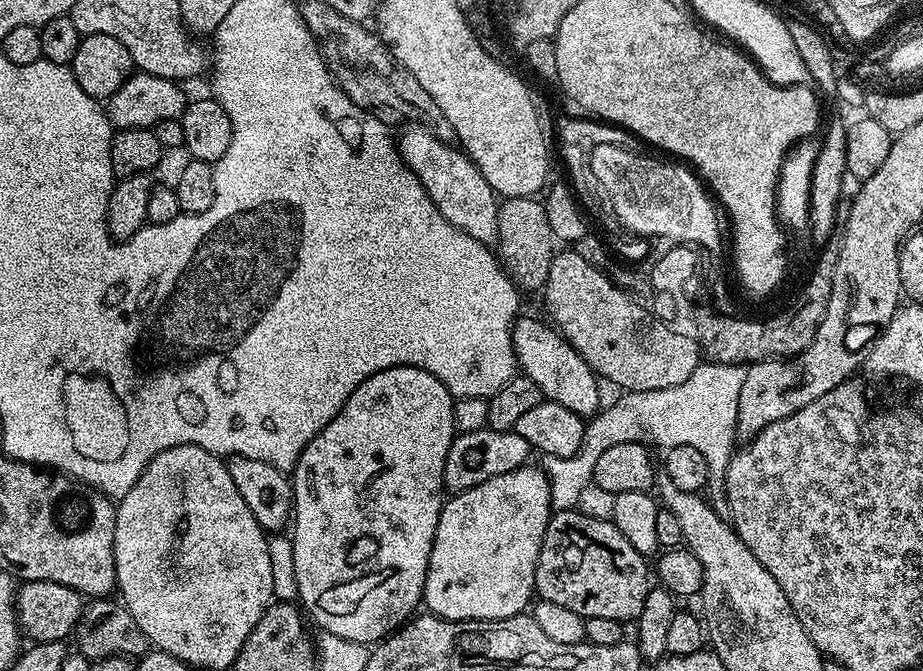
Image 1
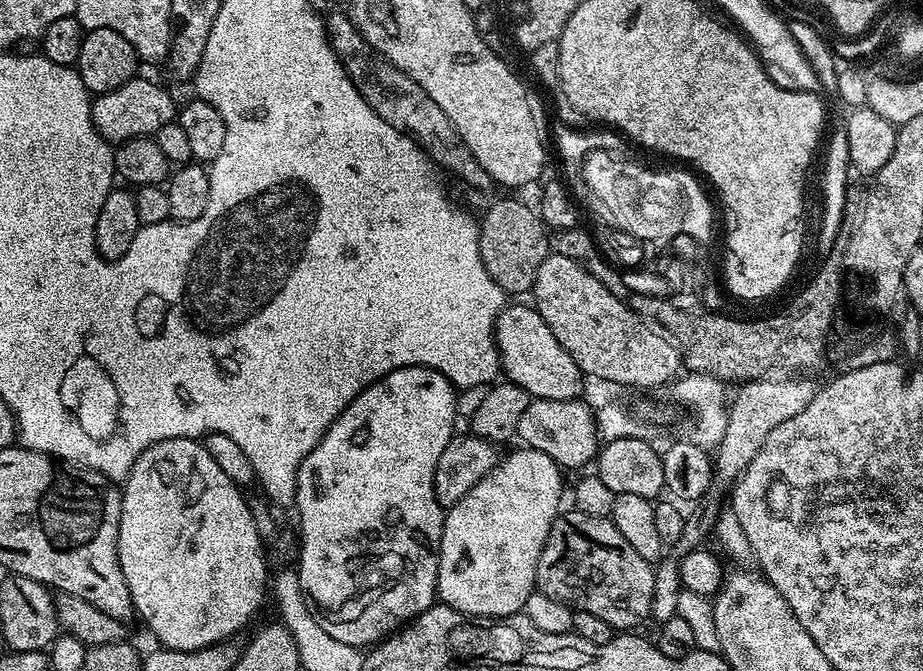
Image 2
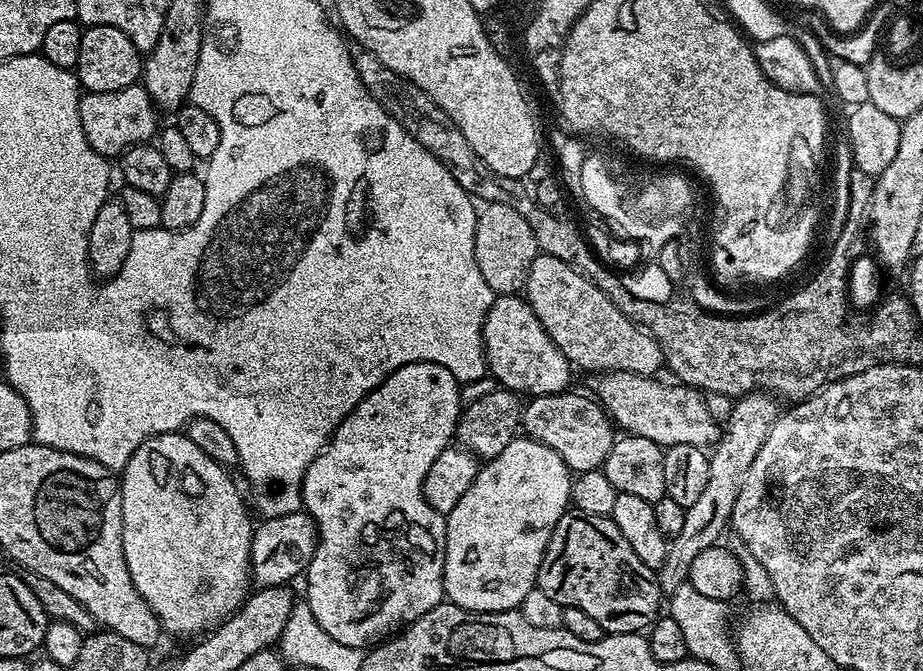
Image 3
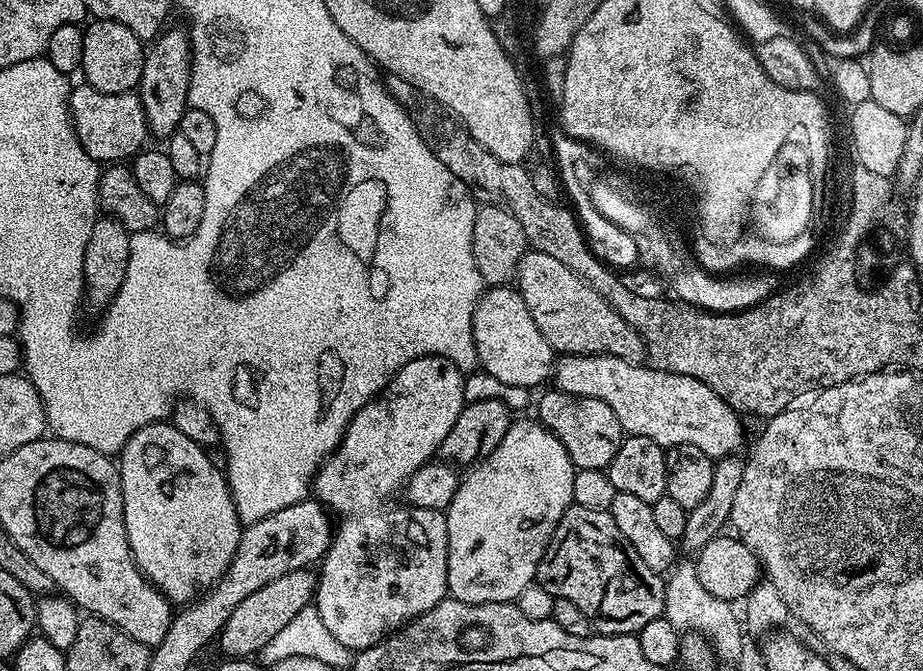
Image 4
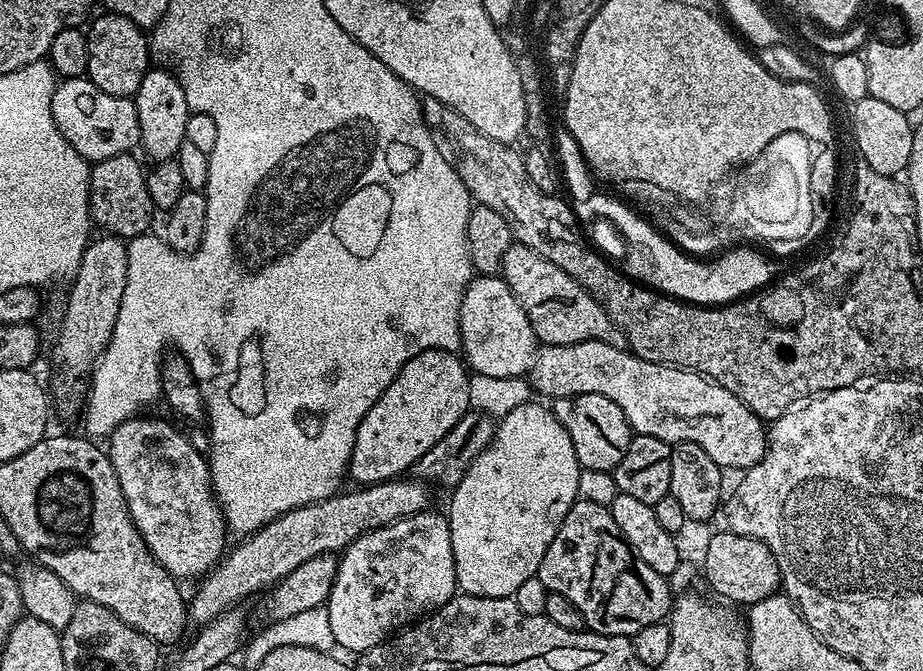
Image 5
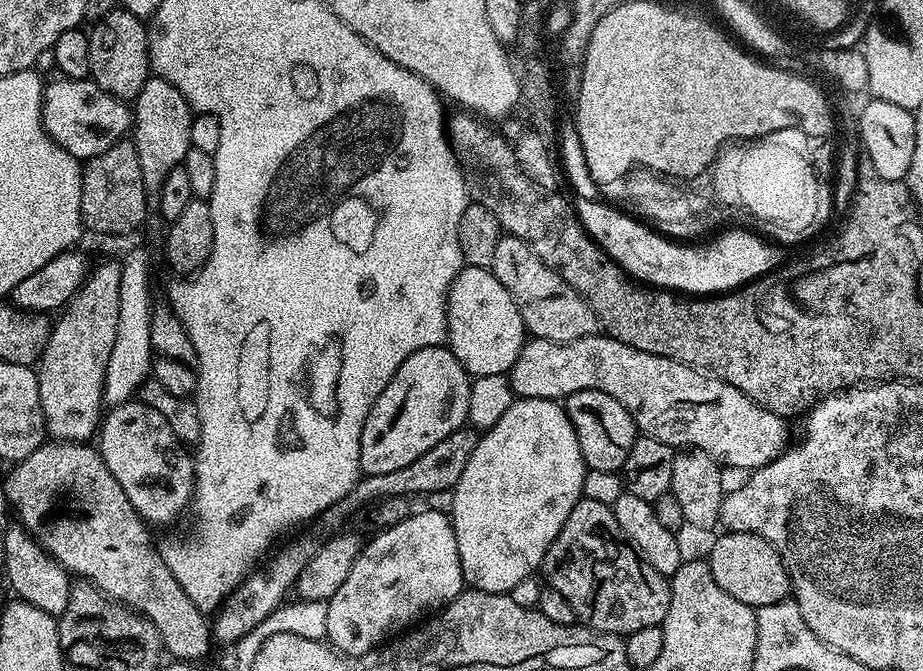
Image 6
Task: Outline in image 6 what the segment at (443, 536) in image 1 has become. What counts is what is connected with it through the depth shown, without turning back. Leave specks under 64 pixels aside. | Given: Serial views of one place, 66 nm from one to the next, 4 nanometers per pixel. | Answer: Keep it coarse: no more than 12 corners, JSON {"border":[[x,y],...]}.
{"border":[[516,398],[450,493],[468,588],[541,571],[586,465],[563,403]]}

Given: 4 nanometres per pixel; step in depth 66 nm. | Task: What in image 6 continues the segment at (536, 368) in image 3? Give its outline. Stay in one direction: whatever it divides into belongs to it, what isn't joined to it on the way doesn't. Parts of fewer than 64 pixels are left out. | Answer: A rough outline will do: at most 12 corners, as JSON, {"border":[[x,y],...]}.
{"border":[[465,266],[448,339],[469,377],[505,375],[526,343],[510,290]]}

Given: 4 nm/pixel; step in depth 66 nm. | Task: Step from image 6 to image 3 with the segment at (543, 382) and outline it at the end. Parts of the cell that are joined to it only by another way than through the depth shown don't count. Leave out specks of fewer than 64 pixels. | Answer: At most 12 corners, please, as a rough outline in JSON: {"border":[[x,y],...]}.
{"border":[[601,372],[595,399],[617,429],[707,449],[722,435],[705,393]]}

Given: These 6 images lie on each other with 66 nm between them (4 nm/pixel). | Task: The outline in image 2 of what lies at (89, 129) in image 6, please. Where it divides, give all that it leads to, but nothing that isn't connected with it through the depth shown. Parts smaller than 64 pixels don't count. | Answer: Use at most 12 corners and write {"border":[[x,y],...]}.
{"border":[[133,78],[92,102],[113,146],[155,137],[178,104],[160,84]]}

